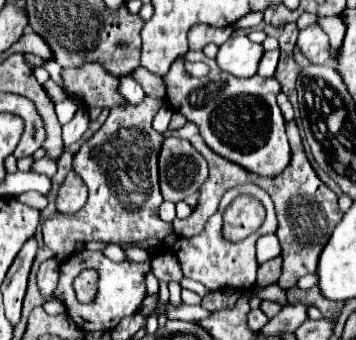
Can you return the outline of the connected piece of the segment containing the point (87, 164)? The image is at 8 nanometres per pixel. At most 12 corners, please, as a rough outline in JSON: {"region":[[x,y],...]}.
{"region":[[161,101],[115,105],[81,145],[83,209],[43,223],[45,245],[165,239]]}

